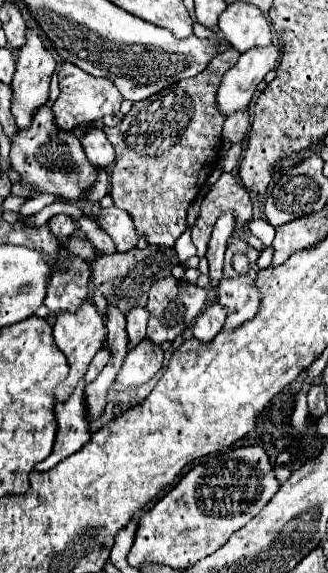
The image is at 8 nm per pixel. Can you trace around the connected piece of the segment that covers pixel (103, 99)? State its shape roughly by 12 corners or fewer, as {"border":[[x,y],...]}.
{"border":[[72,63],[60,69],[62,131],[120,111],[116,85]]}

